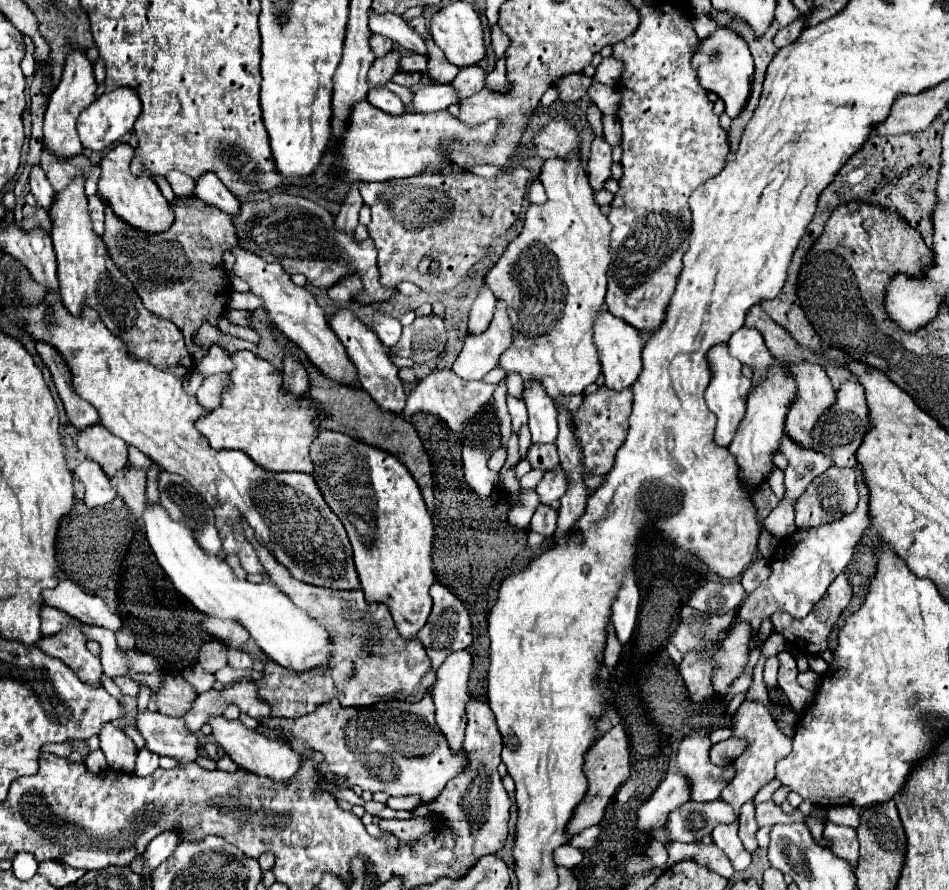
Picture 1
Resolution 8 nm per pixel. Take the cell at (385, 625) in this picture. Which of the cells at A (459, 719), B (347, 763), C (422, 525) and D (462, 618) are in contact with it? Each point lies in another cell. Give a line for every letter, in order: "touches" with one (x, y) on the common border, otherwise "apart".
A: touches (435, 681)
B: touches (349, 706)
C: touches (389, 612)
D: touches (430, 662)

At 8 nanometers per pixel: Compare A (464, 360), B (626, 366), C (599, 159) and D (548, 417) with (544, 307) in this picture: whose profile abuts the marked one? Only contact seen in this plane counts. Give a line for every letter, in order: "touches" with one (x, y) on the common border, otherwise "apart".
A: touches (512, 325)
B: touches (595, 343)
C: touches (589, 182)
D: touches (543, 389)

